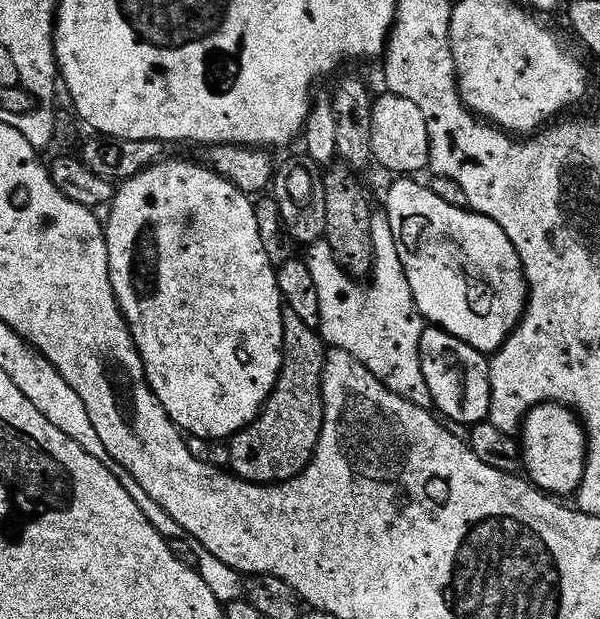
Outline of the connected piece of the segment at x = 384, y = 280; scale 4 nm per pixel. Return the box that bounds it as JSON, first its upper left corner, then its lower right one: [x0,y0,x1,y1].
[304,215,434,409]

